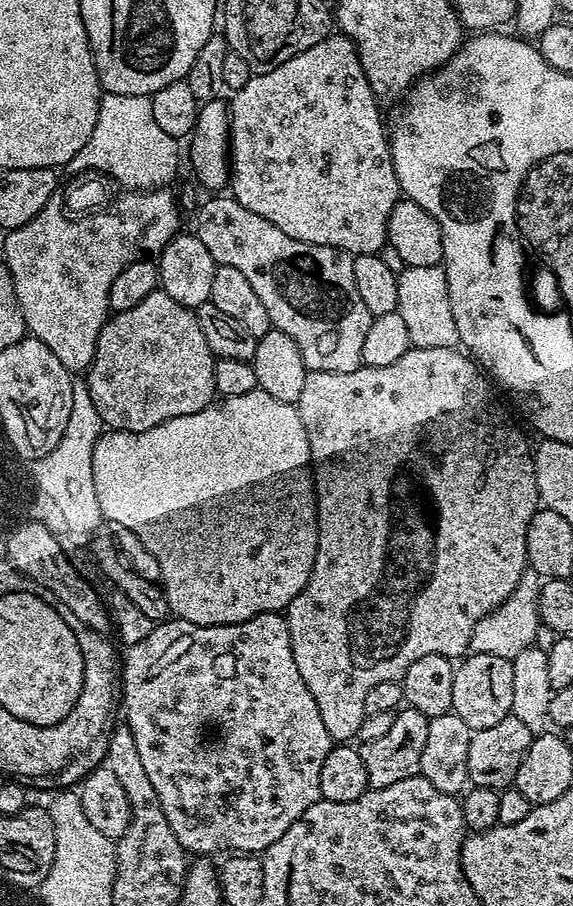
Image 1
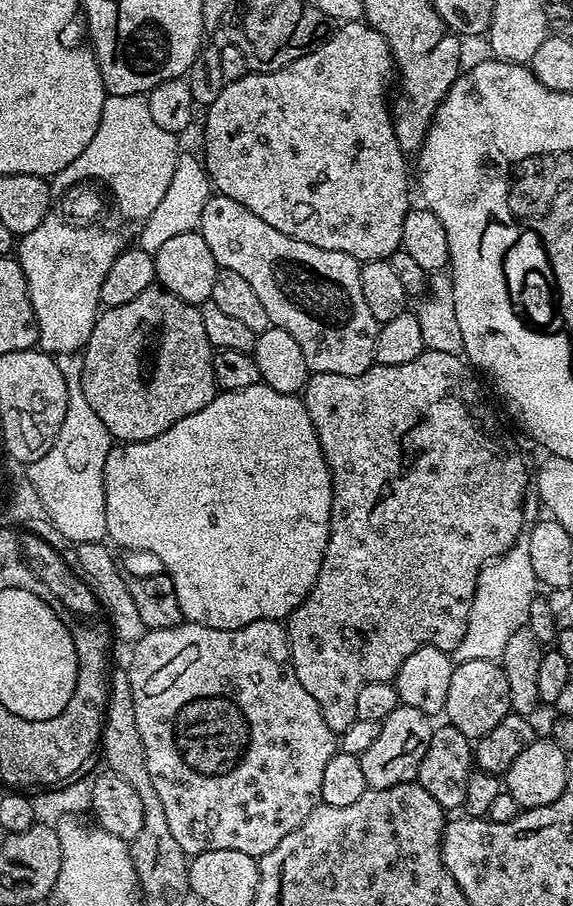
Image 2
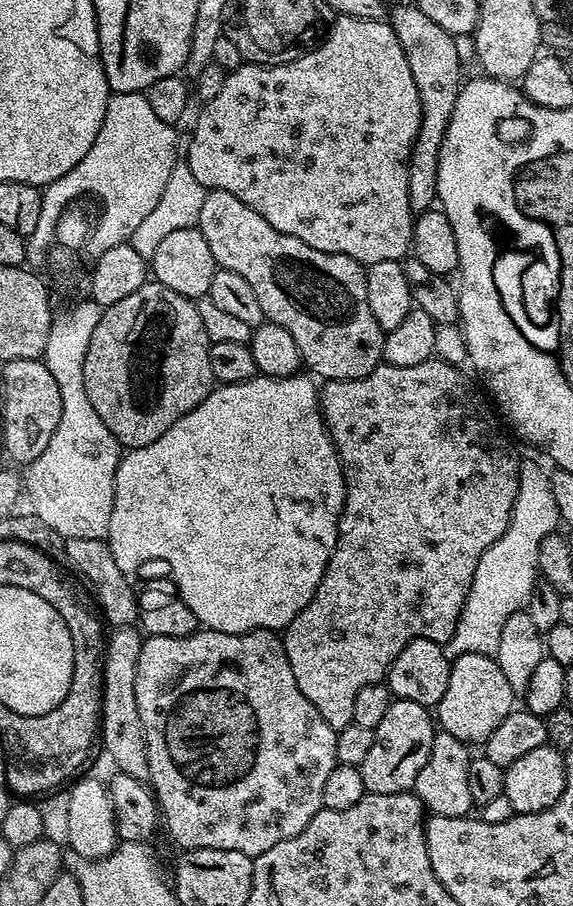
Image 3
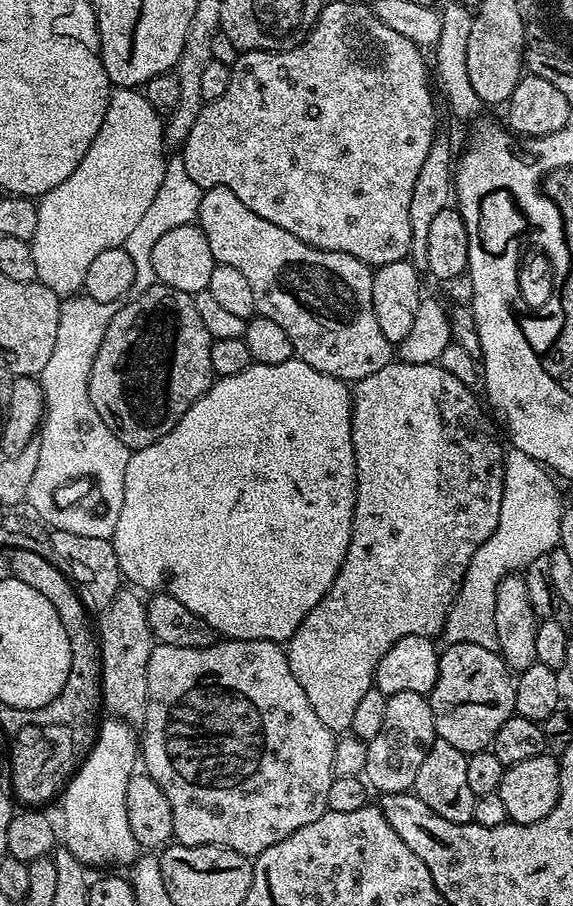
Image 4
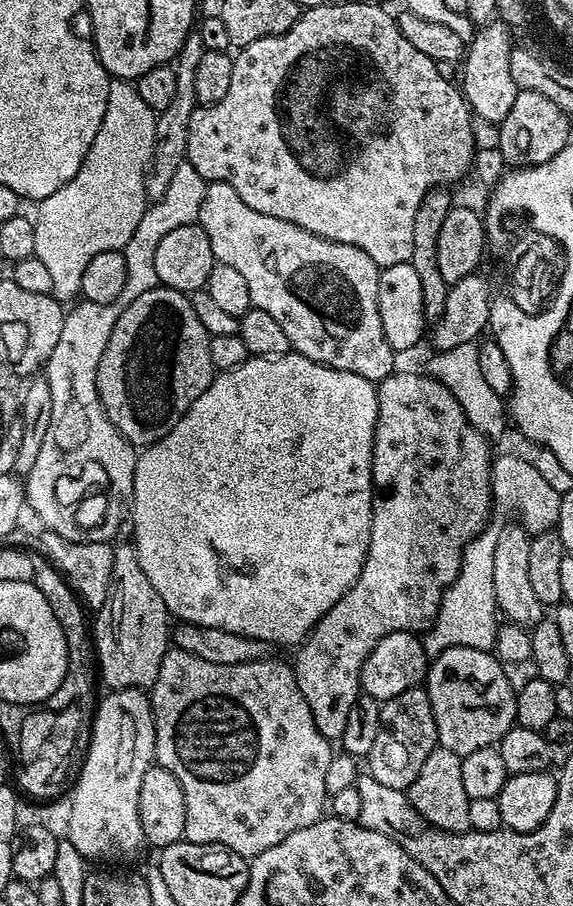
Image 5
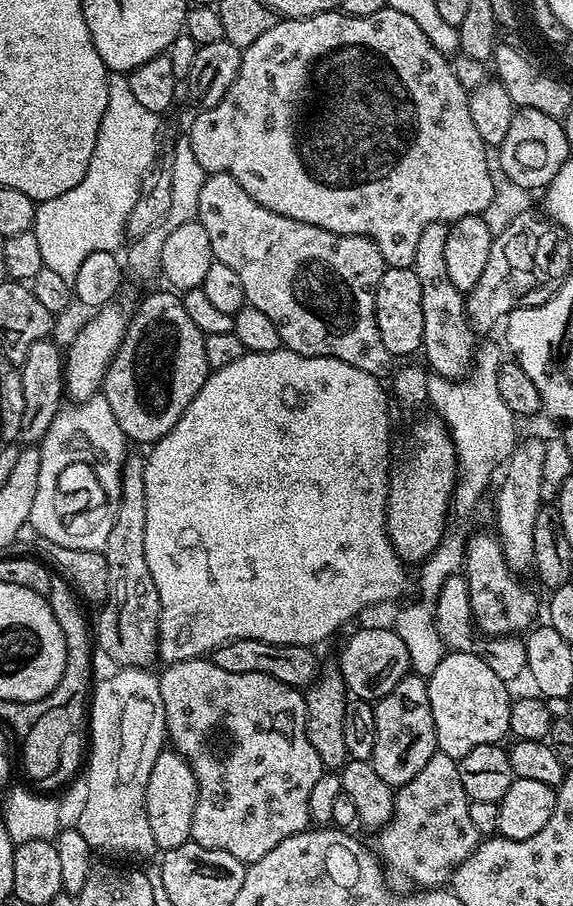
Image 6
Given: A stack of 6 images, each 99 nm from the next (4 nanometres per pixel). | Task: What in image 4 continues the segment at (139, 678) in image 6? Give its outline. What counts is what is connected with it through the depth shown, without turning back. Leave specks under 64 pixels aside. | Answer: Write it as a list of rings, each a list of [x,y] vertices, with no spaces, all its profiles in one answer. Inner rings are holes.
[[[104,720],[99,725],[92,749],[62,792],[62,847],[92,870],[127,869],[136,863],[142,852],[126,818],[126,790],[138,768],[138,736],[132,732],[135,732],[133,725],[123,720]]]

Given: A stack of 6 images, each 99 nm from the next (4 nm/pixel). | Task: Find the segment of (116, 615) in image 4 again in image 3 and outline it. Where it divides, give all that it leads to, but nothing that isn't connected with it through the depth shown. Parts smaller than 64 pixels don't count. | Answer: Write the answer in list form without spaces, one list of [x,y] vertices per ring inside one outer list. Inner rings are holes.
[[[132,626],[117,628],[107,637],[104,654],[104,699],[101,702],[98,732],[102,740],[104,736],[104,748],[112,755],[115,767],[130,774],[130,778],[147,781],[150,766],[146,754],[146,738],[142,730],[142,718],[138,714],[138,702],[134,698],[134,674],[141,643],[141,633]]]

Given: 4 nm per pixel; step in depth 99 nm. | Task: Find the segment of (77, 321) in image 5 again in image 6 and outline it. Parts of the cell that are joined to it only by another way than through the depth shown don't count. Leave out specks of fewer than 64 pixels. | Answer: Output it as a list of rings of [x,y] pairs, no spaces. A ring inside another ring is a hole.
[[[186,134],[180,135],[177,140],[174,150],[171,149],[173,171],[173,181],[171,182],[171,194],[173,201],[170,202],[169,213],[166,214],[160,223],[152,226],[146,234],[135,237],[130,243],[130,248],[124,253],[124,264],[132,275],[140,280],[148,280],[152,277],[156,278],[160,269],[160,260],[162,256],[163,243],[166,242],[167,235],[177,226],[182,226],[183,222],[190,222],[198,218],[198,203],[199,195],[202,192],[202,186],[205,185],[205,178],[208,173],[204,167],[199,165],[198,158],[194,155],[194,150],[191,149],[190,140]]]

